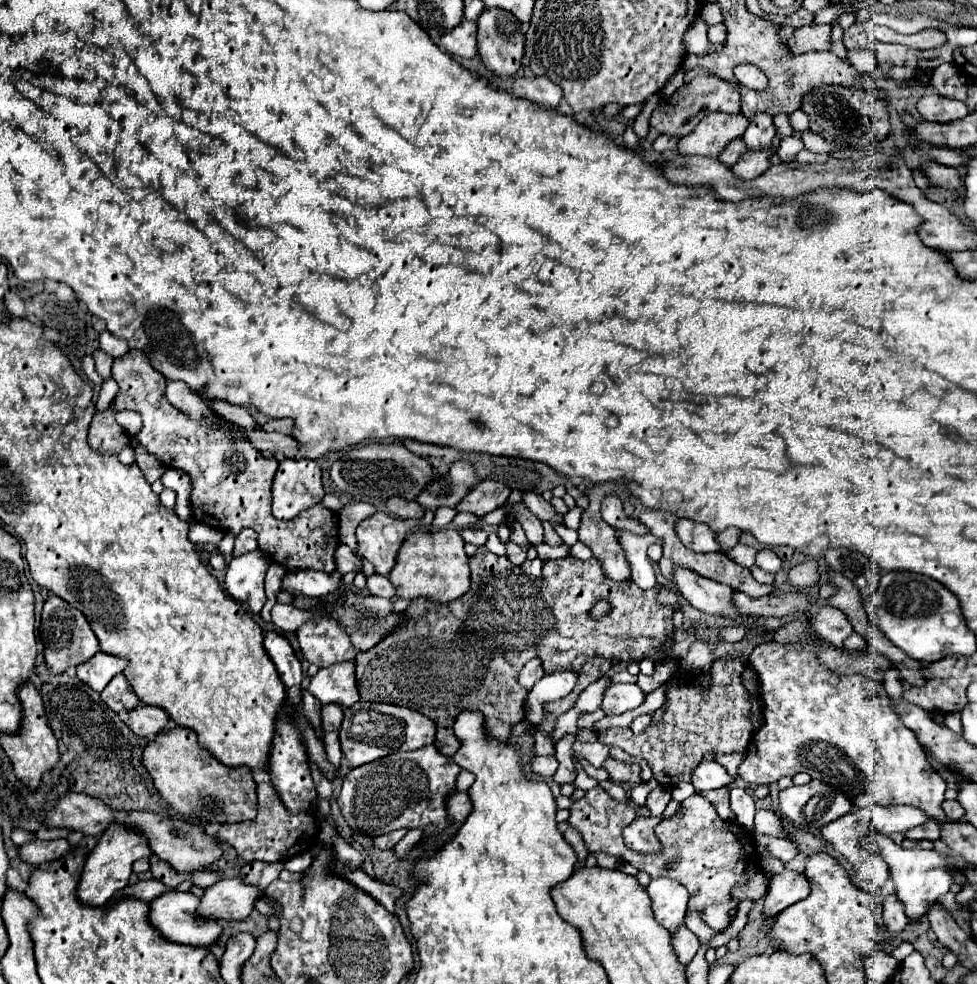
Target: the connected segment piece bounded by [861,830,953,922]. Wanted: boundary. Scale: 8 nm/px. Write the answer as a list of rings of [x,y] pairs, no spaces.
[[[875,830],[869,832],[869,836],[865,836],[861,840],[861,846],[865,850],[869,850],[871,854],[879,856],[885,860],[885,864],[891,870],[891,878],[895,884],[895,894],[897,898],[901,898],[903,906],[905,906],[905,916],[909,918],[909,922],[917,922],[919,918],[923,918],[929,910],[929,906],[933,906],[933,902],[937,902],[939,896],[947,894],[951,890],[953,884],[953,874],[951,874],[951,858],[937,854],[935,850],[923,850],[923,848],[901,848],[899,844],[895,844],[889,836],[877,834]]]

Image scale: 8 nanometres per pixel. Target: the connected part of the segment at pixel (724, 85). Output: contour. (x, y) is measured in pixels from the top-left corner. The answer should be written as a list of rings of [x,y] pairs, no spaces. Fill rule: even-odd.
[[[703,74],[695,76],[689,82],[685,82],[673,96],[661,98],[657,108],[651,114],[651,126],[657,128],[661,134],[677,136],[683,138],[687,136],[695,124],[709,112],[727,112],[727,114],[737,114],[741,110],[739,104],[739,84],[725,82],[713,74]]]

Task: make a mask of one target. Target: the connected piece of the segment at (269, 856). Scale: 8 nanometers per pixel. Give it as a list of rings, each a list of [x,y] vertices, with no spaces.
[[[259,784],[257,786],[257,818],[251,822],[239,822],[239,824],[221,824],[217,838],[231,844],[237,854],[245,860],[261,860],[261,862],[281,862],[281,858],[289,858],[295,852],[305,852],[311,848],[313,838],[317,836],[315,818],[311,814],[297,814],[289,816],[279,794],[271,784]]]

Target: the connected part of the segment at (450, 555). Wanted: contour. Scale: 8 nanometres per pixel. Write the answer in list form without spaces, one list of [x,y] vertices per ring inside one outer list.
[[[441,530],[441,532],[413,532],[403,542],[397,562],[389,572],[389,580],[395,586],[395,594],[405,600],[413,598],[429,598],[437,604],[449,604],[461,598],[471,584],[469,558],[463,550],[465,542],[457,530]]]

